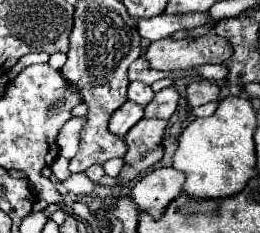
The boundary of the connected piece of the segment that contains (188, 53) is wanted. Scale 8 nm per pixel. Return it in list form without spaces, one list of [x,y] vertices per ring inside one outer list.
[[[208,32],[196,40],[156,40],[142,56],[152,70],[186,70],[200,64],[222,64],[232,56],[232,46],[226,38]]]

